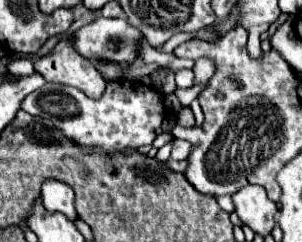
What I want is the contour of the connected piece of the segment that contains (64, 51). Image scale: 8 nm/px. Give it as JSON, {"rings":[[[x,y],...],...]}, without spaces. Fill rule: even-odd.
{"rings":[[[62,39],[48,55],[34,63],[34,69],[50,83],[62,83],[84,91],[90,99],[104,95],[106,81],[100,71],[78,51],[74,51],[68,39]]]}

